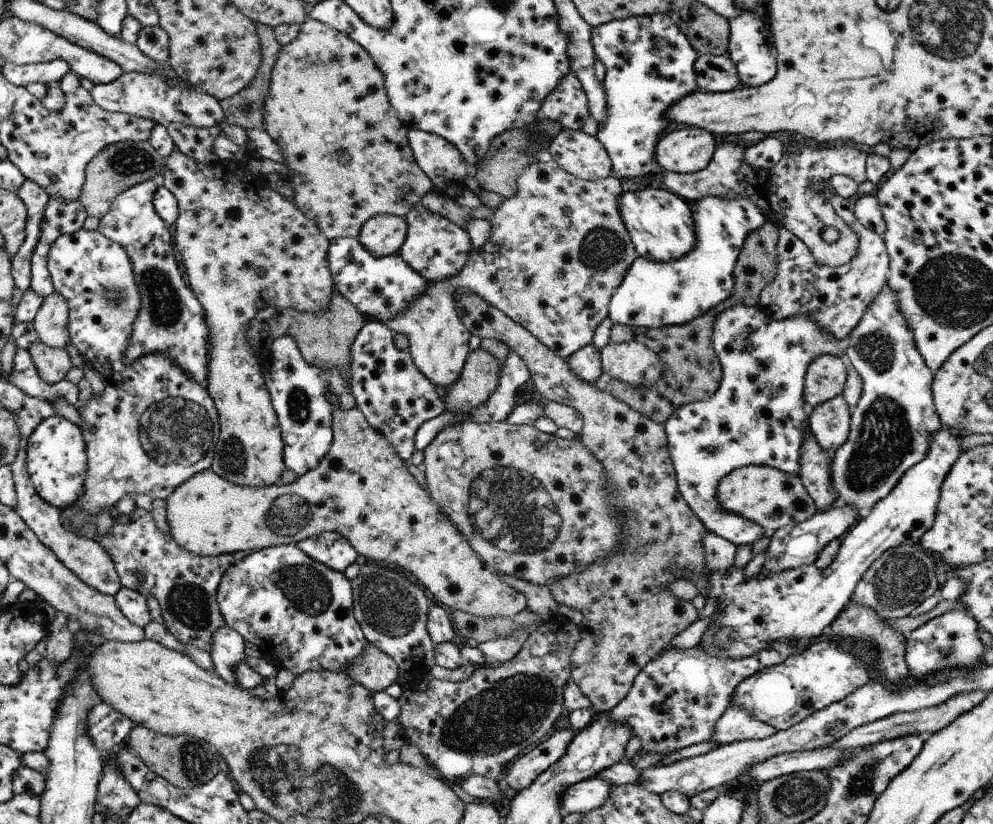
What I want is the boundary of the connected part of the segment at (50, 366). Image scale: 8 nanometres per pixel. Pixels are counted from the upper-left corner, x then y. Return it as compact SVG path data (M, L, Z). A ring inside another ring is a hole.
M38 340L30 345L28 351L32 354L34 364L46 384L60 383L66 378L66 372L72 366L66 350L52 350L52 347Z

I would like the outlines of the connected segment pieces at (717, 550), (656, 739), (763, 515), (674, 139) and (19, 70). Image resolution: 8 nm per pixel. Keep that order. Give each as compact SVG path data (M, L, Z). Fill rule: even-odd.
M707 530L702 534L702 546L709 573L728 570L735 564L736 545L724 537Z
M702 646L690 650L678 650L678 648L668 648L662 651L655 659L652 659L645 668L638 673L634 679L630 692L626 698L609 710L610 720L628 724L632 735L641 741L641 748L636 753L640 754L662 754L666 756L681 748L688 748L694 744L708 742L712 738L714 726L720 720L722 714L730 706L732 694L736 687L755 672L762 668L757 655L741 658L738 660L726 660L726 658L716 658L710 656Z
M748 465L724 476L718 482L718 502L722 510L744 516L769 533L800 524L816 513L814 501L799 476L766 465Z
M670 129L657 142L654 160L662 172L695 173L706 168L715 150L714 136L707 130Z
M65 60L27 65L15 65L5 61L5 68L1 73L14 86L25 87L28 84L44 84L49 87L60 84L68 71L70 71L70 67Z

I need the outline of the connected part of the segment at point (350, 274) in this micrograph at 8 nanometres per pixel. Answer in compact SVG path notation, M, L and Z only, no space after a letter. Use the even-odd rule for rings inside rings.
M358 237L333 239L329 244L328 257L334 288L350 304L354 304L366 320L379 323L394 320L406 312L406 308L410 308L410 304L414 304L414 300L418 300L418 296L422 296L428 288L429 282L412 270L399 252L382 258L372 256L360 244Z

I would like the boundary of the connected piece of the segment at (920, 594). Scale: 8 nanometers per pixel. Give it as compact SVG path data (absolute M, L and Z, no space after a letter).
M900 545L883 552L864 572L851 600L858 606L872 608L880 618L904 618L911 615L922 602L933 596L941 584L936 579L936 568L931 554L916 545Z

